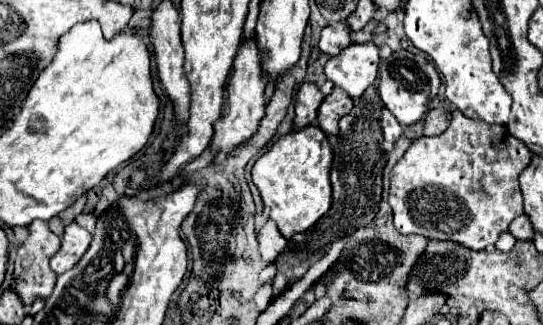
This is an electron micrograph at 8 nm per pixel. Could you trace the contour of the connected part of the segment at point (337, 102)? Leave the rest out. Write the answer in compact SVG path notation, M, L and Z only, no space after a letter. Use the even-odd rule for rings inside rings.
M333 88L333 92L323 100L323 104L319 106L319 116L317 116L317 124L325 134L339 134L339 118L345 116L349 110L353 108L353 100L349 98L349 94L345 94L345 90L337 90Z

